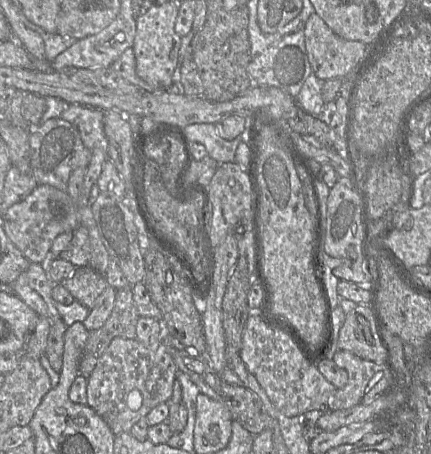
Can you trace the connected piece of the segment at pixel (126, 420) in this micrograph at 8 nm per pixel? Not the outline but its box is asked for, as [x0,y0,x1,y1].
[87,337,178,435]

